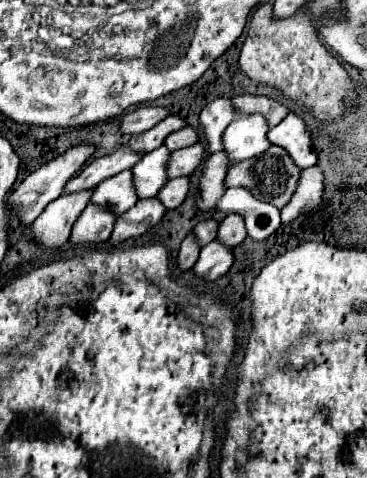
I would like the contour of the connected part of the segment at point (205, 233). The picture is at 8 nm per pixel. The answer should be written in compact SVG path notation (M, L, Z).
M206 218L206 220L200 220L200 222L196 224L194 234L196 234L196 240L200 240L200 246L216 240L218 226L220 226L220 222L214 220L214 218Z

